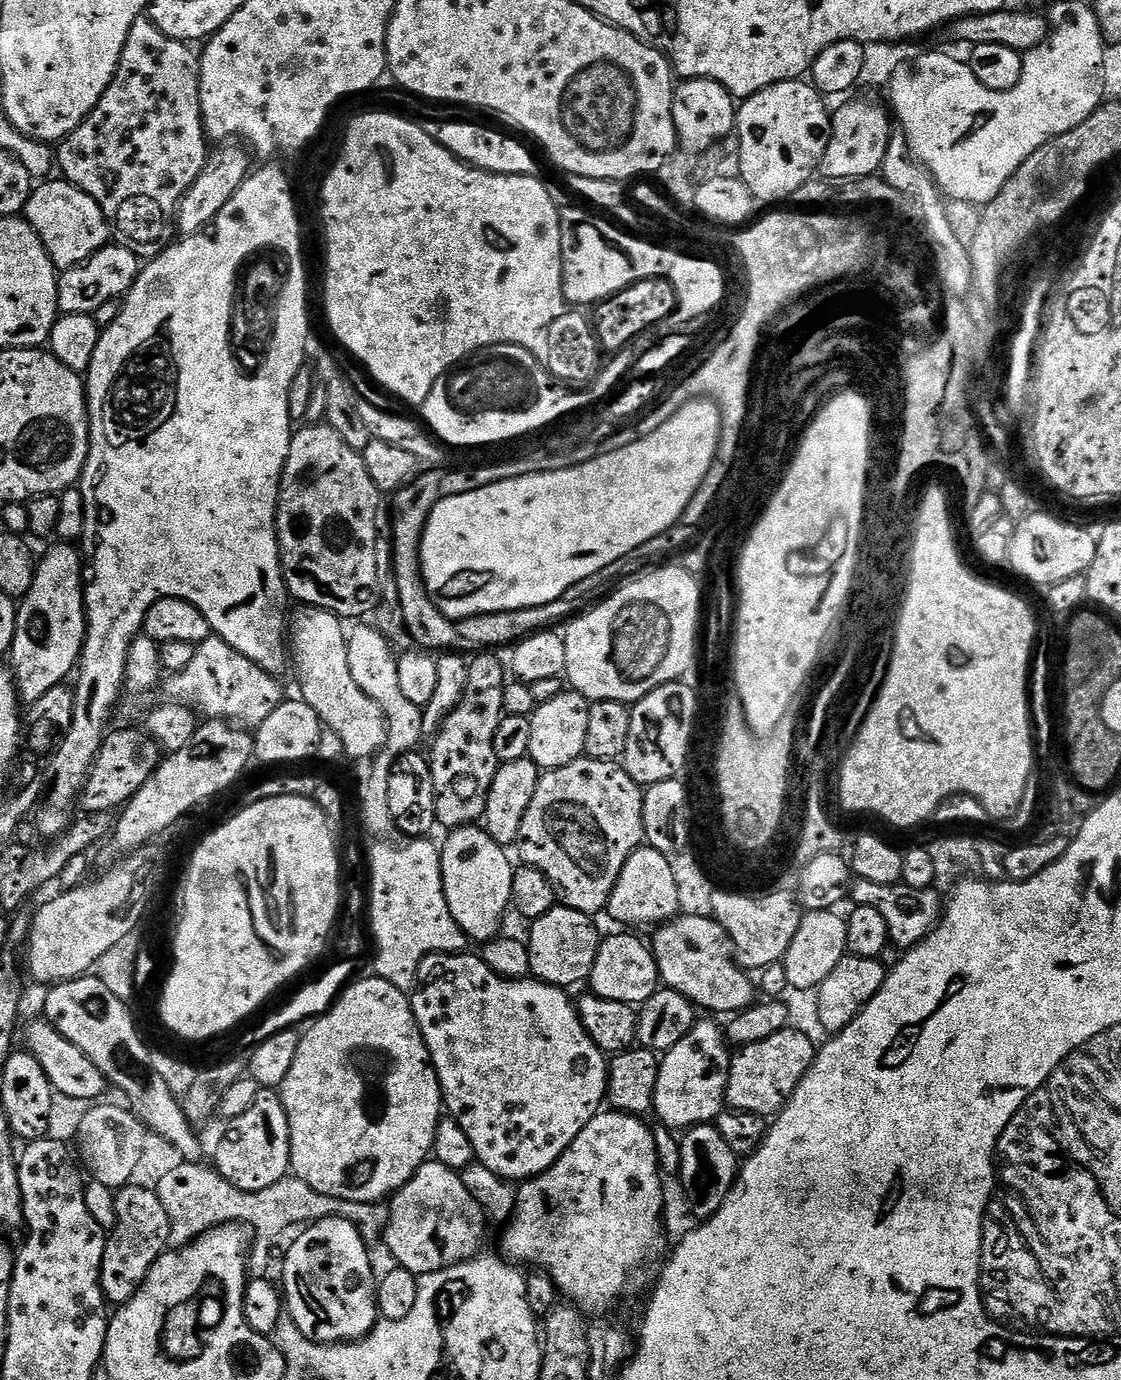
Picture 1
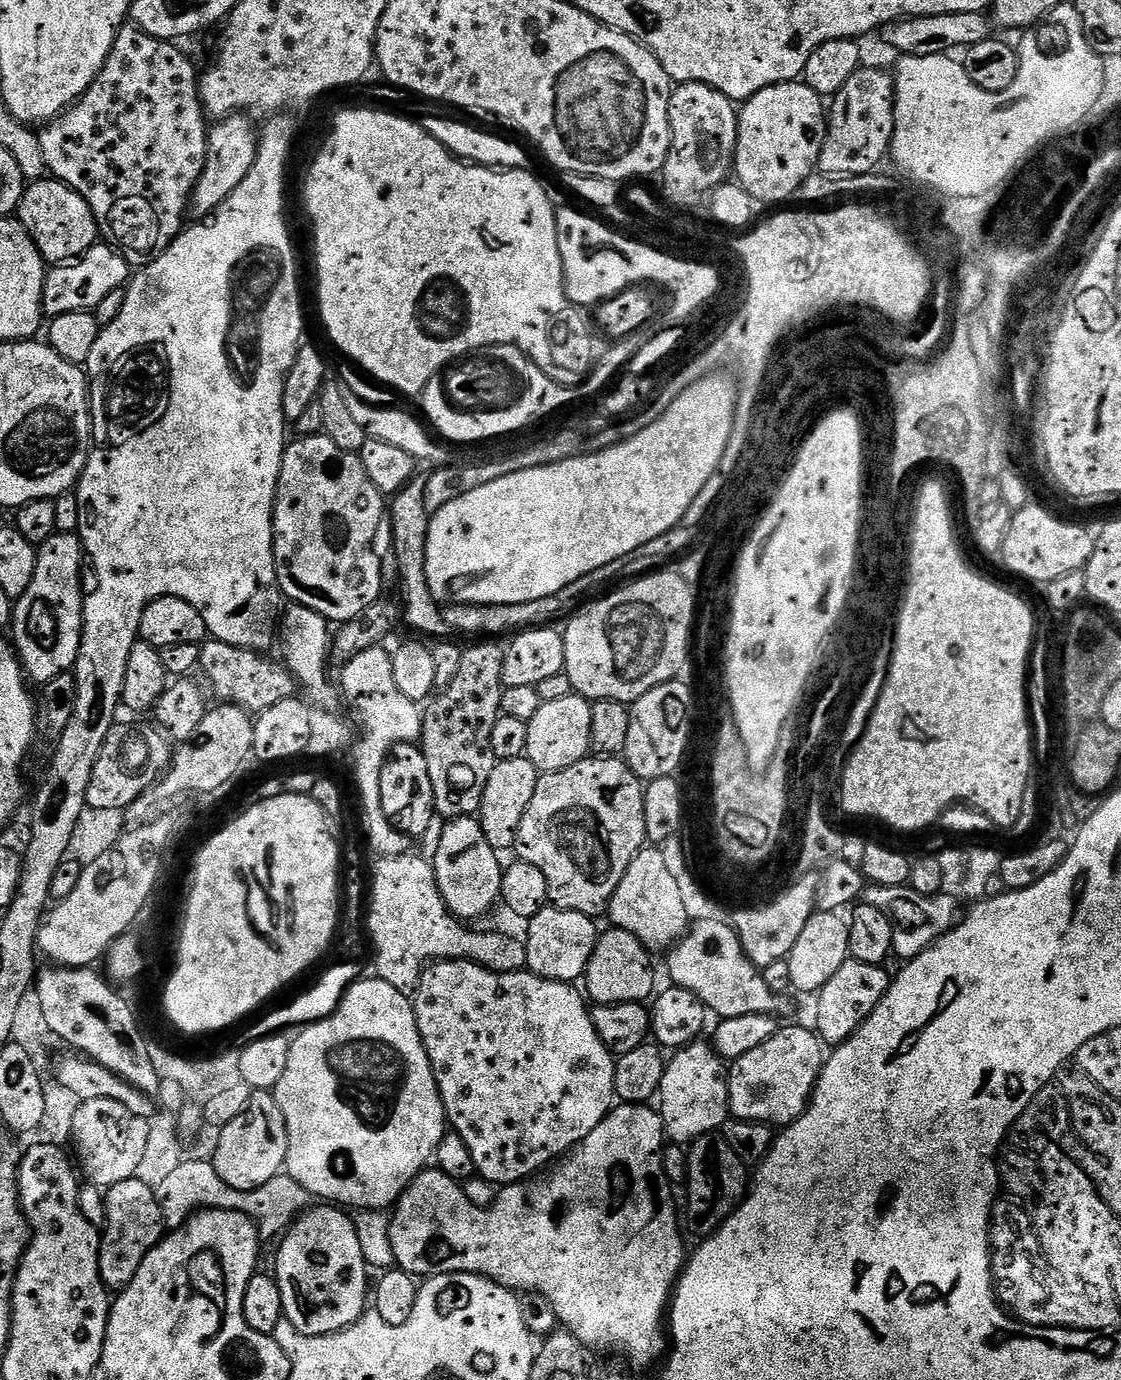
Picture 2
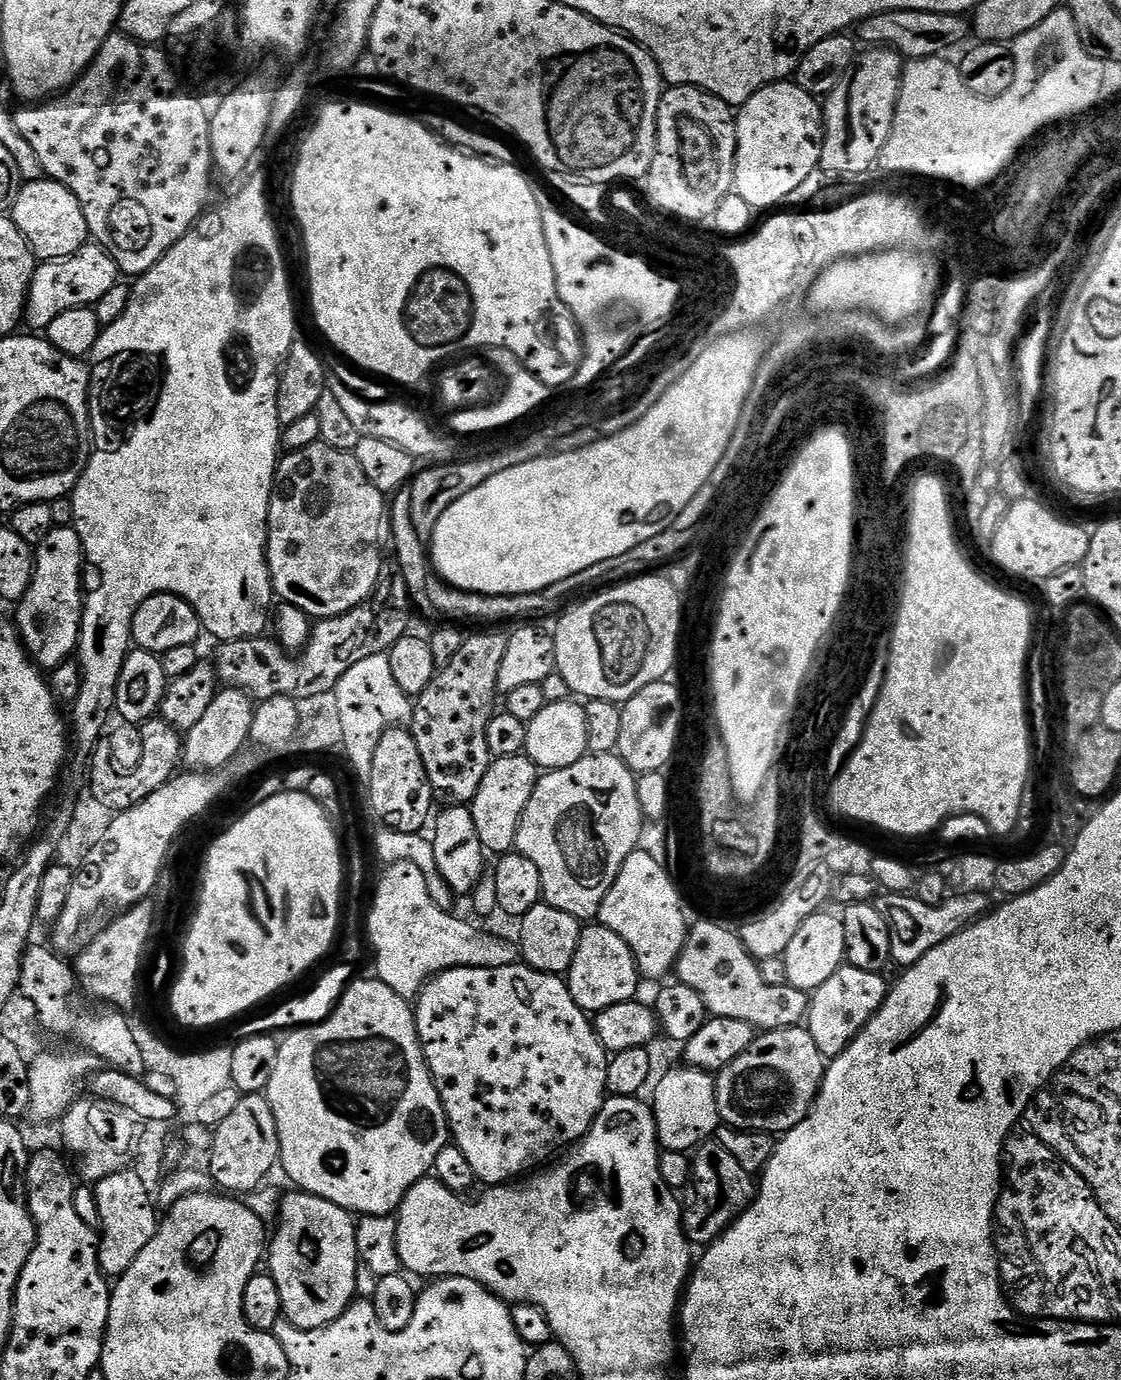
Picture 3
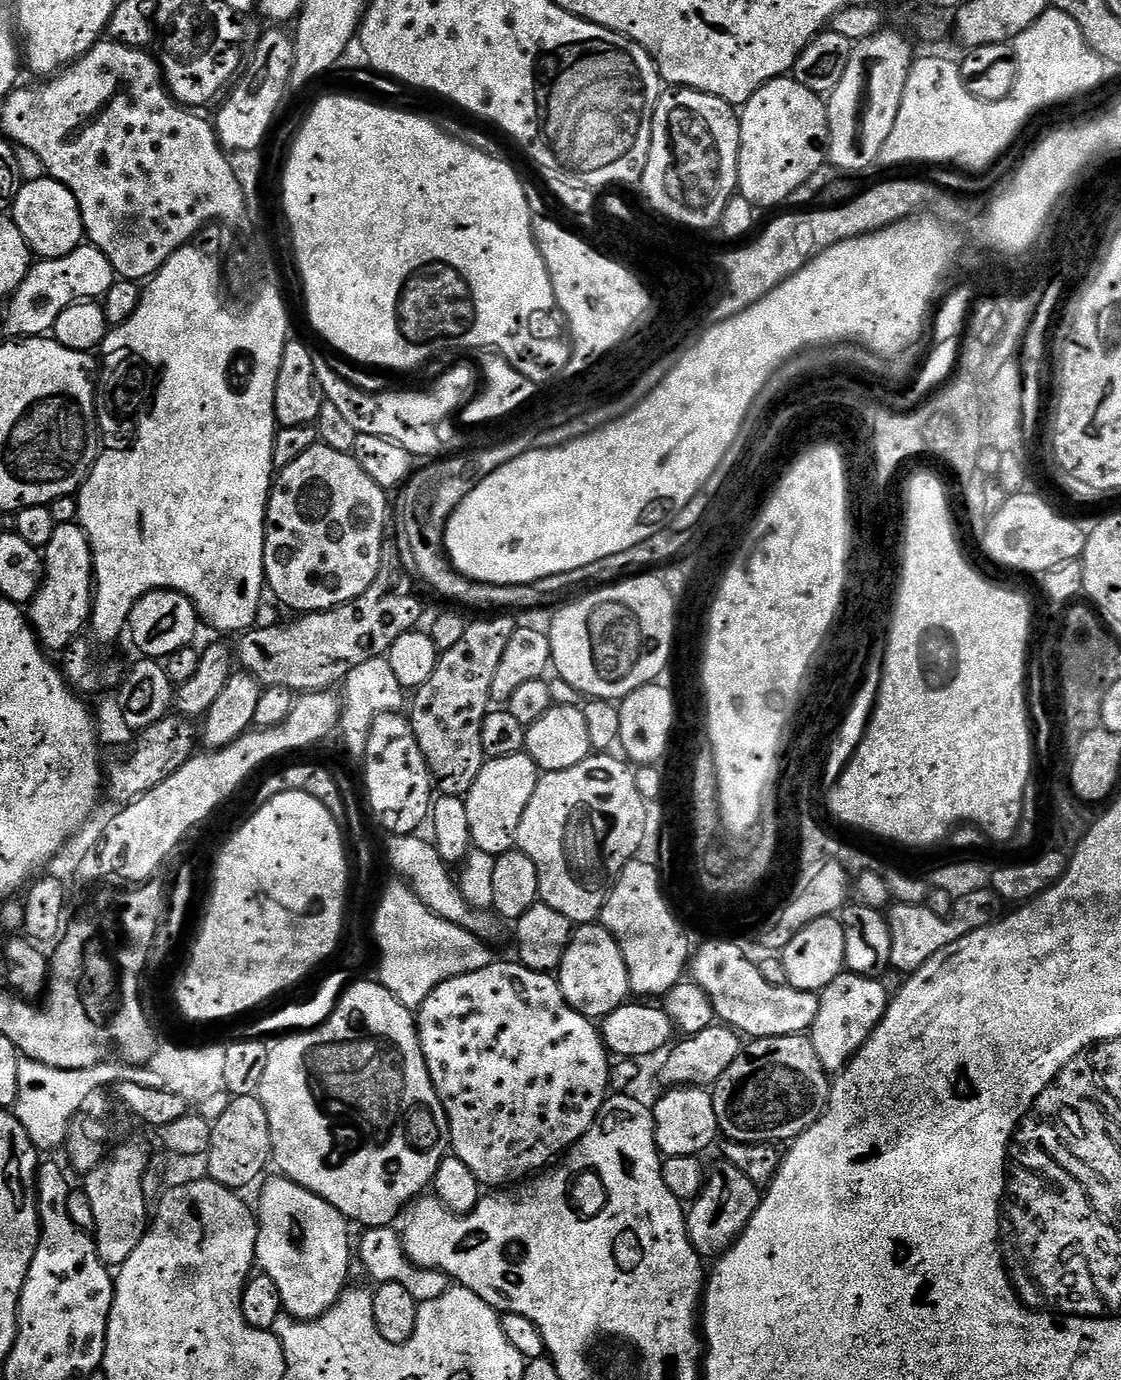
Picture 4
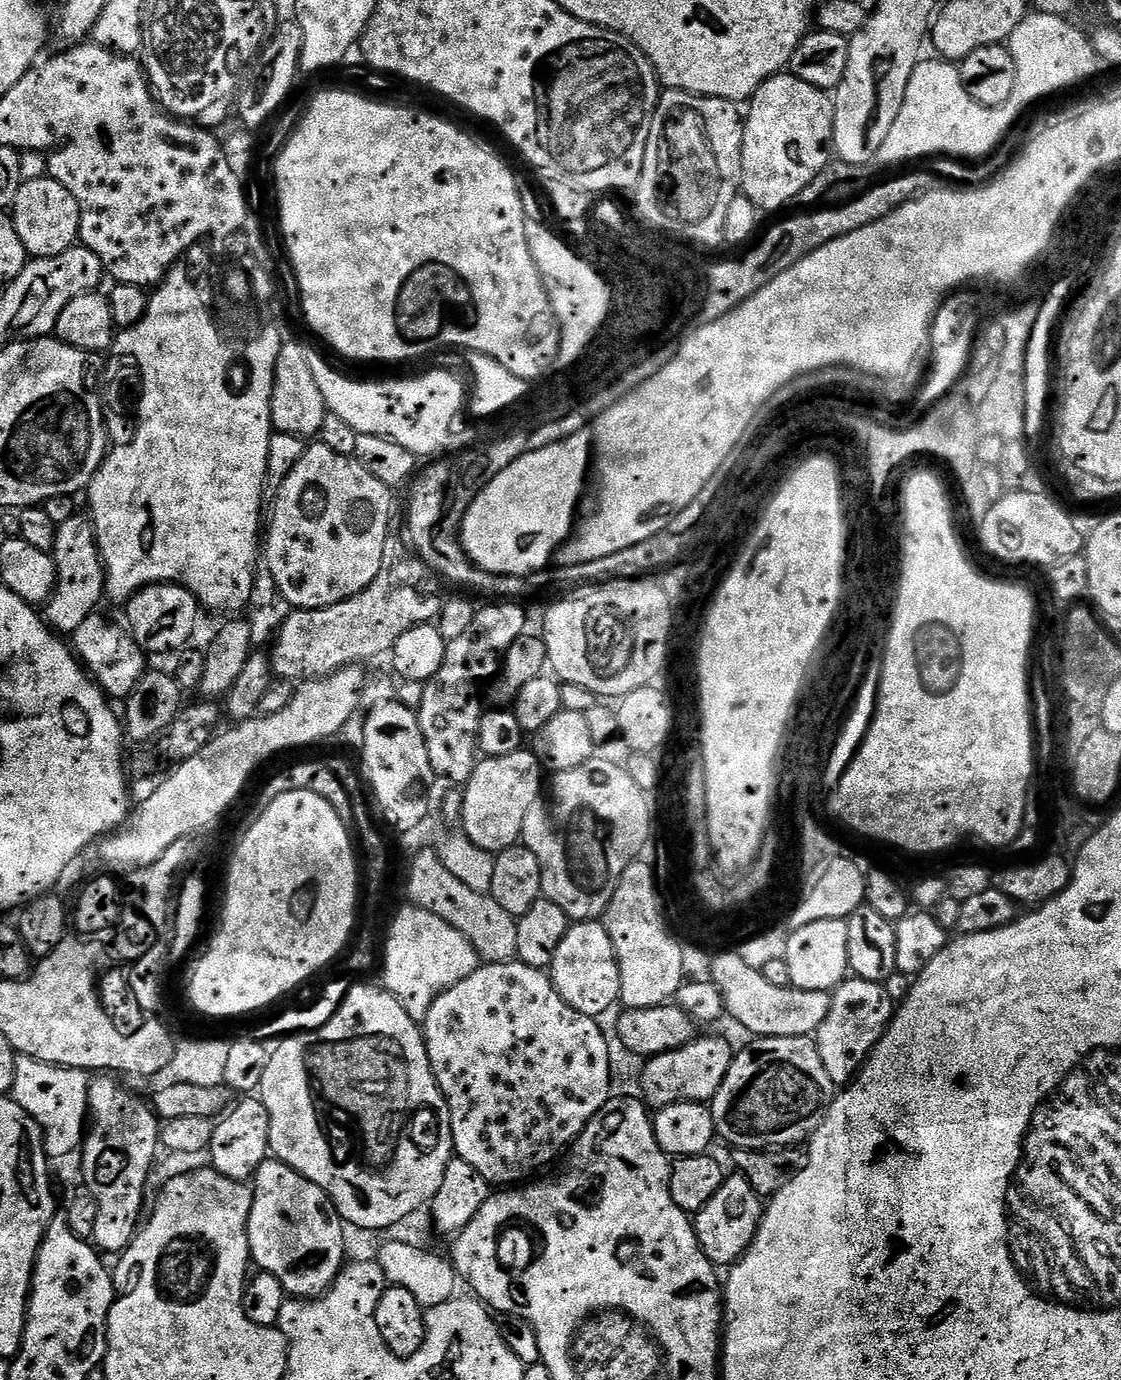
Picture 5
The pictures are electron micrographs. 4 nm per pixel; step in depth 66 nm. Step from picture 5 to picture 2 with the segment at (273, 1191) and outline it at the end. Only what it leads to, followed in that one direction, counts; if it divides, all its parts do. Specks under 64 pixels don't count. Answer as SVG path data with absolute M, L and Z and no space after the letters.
M313 1207L305 1211L283 1233L279 1241L280 1249L276 1252L274 1279L282 1294L284 1316L303 1336L325 1336L349 1328L355 1320L365 1315L364 1303L367 1300L369 1303L370 1300L370 1280L368 1284L370 1268L364 1261L353 1221L349 1217L344 1217L345 1213L339 1207L320 1207L324 1208Z

